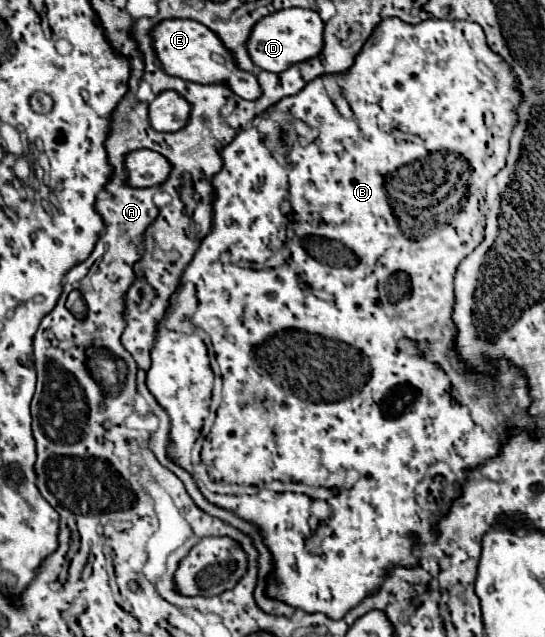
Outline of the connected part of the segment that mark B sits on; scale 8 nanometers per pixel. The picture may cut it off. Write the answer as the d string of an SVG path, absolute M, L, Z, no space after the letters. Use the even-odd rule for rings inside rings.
M386 18L374 30L370 40L364 44L364 48L356 56L350 72L346 72L342 78L338 76L338 82L342 82L342 94L354 112L354 120L346 120L336 112L336 106L332 104L328 94L320 88L320 80L308 82L296 96L288 96L278 104L278 110L288 110L294 118L300 118L306 124L320 130L320 136L310 146L294 148L290 152L286 166L278 164L274 154L264 144L264 136L258 132L256 126L250 126L250 128L238 132L238 136L222 150L224 166L212 180L212 184L216 188L214 228L202 240L198 252L194 254L192 262L188 264L188 268L184 270L184 276L182 276L184 280L190 280L196 284L198 310L194 314L194 324L202 326L204 332L210 334L216 359L206 348L204 340L196 334L178 334L178 332L160 334L152 348L152 368L148 370L148 378L146 378L150 392L154 394L158 404L164 410L168 410L168 416L172 422L170 456L182 468L188 470L199 490L210 502L214 502L226 510L232 510L234 514L242 516L248 522L258 524L260 530L264 532L264 540L266 540L268 548L272 550L272 556L276 562L274 578L268 584L268 594L278 600L284 600L286 604L300 608L304 612L324 612L326 616L330 616L334 620L342 618L350 608L354 608L358 602L362 602L362 598L366 594L376 592L388 568L398 566L398 564L400 566L416 564L416 560L412 558L412 552L410 552L412 550L410 534L416 532L420 542L430 542L436 538L430 532L430 514L424 512L416 502L416 486L426 476L428 468L434 466L436 462L446 462L460 483L466 476L466 472L498 454L498 440L492 434L488 434L482 426L474 424L470 410L456 400L458 398L456 392L450 392L450 376L436 364L432 346L442 336L450 334L450 328L454 328L454 322L450 318L452 302L454 302L454 286L452 286L454 272L456 272L456 266L460 264L460 260L466 258L484 238L484 218L488 212L484 188L486 188L486 182L490 178L494 178L500 168L504 168L510 132L516 124L514 106L520 102L520 94L516 90L516 78L512 76L510 66L504 64L502 58L496 56L486 46L484 32L476 22L462 22L462 20L454 20L454 22L452 20L424 20L414 26L414 24L402 22L400 18ZM414 160L418 160L418 240L410 240L402 234L400 224L398 224L392 204L390 204L390 196L386 192L386 178L392 172L396 172L400 166L406 166ZM288 196L292 200L292 208L296 210L294 218L300 224L294 224L292 218L282 216L280 208ZM284 246L286 246L286 258L284 258L282 266L272 266L272 268L264 268L264 270L256 270L250 266L250 264L264 264L270 256L274 256L274 252L282 250ZM394 272L410 274L410 282L412 282L410 298L406 298L398 304L390 304L386 300L386 280ZM332 338L346 342L346 344L330 344ZM350 470L356 470L358 473L351 475L348 473ZM274 480L304 482L308 486L326 486L326 488L330 488L330 491L324 487L307 487L308 496L294 494L294 492L274 492L274 490L266 488L266 484L274 482ZM296 598L308 600L308 602L296 602Z

